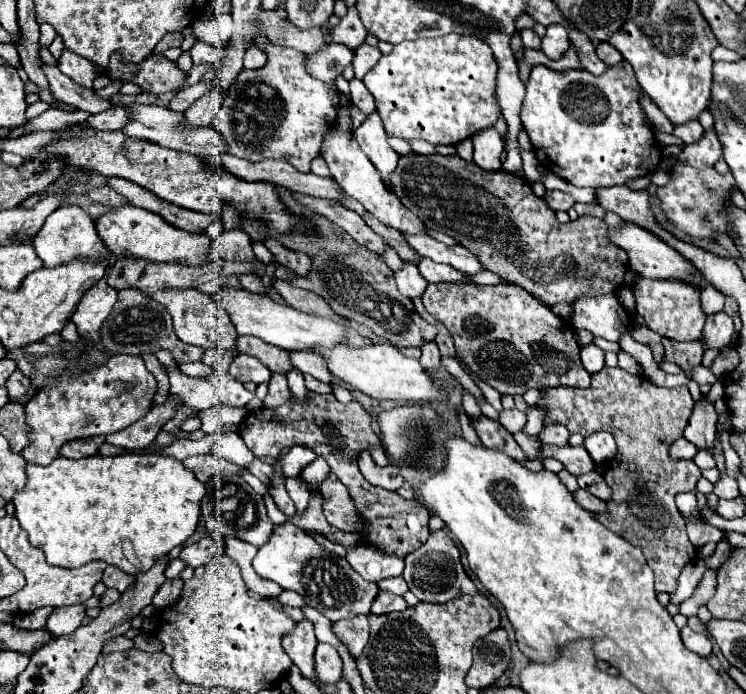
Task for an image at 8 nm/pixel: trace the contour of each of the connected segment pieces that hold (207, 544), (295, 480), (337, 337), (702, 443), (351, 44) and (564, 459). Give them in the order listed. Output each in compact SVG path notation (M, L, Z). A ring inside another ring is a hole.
M206 535L198 543L184 547L180 551L180 559L184 559L184 563L188 563L190 567L200 567L222 553L224 553L224 541L216 541L214 537Z
M290 477L290 479L286 479L286 489L288 489L288 493L290 493L290 497L296 505L296 511L298 513L304 511L306 505L308 505L308 497L310 497L308 487L304 485L304 481L300 477Z
M222 287L212 297L218 307L230 317L238 335L252 335L288 351L308 351L314 345L334 347L336 343L346 343L346 325L338 325L332 319L316 319L314 315L304 315L290 305L274 303L268 295L256 295L240 287Z
M702 397L700 401L694 403L684 437L692 441L698 449L712 449L716 439L716 417L718 413L714 409L714 403Z
M352 7L352 9L348 9L348 15L342 17L340 23L328 35L332 37L334 43L342 43L348 49L356 49L364 43L364 37L368 35L368 31L360 21L358 11Z
M542 445L540 447L542 455L544 457L554 457L558 459L564 469L568 473L572 473L574 477L578 475L584 475L584 473L590 473L594 469L594 463L592 463L592 457L588 455L588 451L584 451L584 447L572 447L572 445L564 445L564 447L548 447L548 445Z

